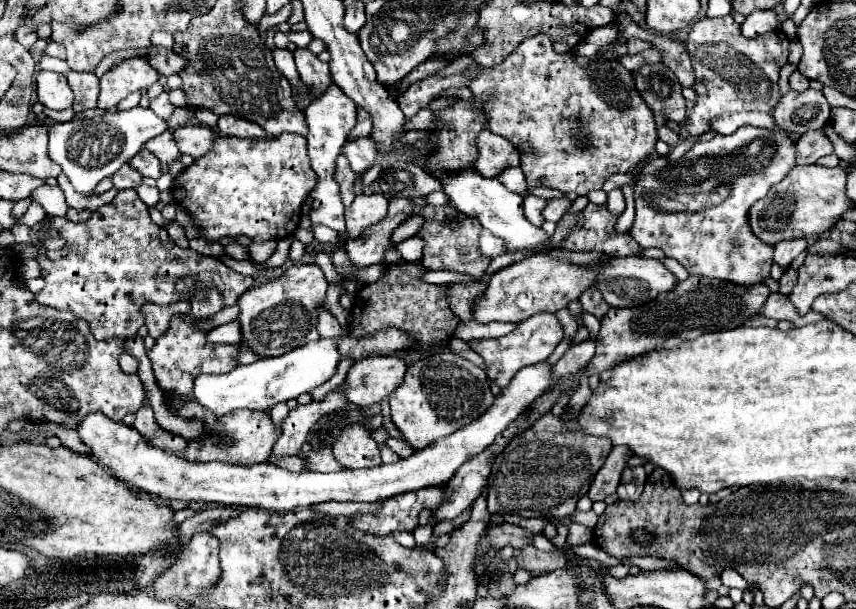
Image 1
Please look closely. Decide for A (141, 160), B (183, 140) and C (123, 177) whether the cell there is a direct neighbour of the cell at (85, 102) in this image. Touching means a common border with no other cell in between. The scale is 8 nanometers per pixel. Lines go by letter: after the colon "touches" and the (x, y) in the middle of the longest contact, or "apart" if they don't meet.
A: apart
B: apart
C: apart

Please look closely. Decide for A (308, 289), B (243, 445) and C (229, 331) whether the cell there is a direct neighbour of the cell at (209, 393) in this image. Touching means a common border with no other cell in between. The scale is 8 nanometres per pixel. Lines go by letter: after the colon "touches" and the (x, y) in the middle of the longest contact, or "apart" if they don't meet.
A: touches (291, 350)
B: touches (228, 411)
C: apart

